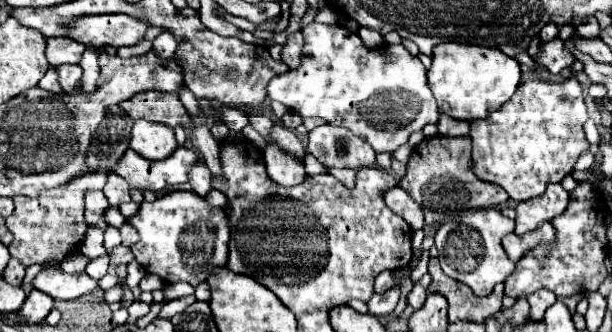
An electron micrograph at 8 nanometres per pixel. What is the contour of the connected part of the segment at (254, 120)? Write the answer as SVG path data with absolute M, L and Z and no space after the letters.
M249 113L247 119L249 119L249 125L253 125L263 137L269 135L269 131L271 131L271 127L273 127L273 121L271 121L269 117L265 117L265 115L261 115L261 113Z

